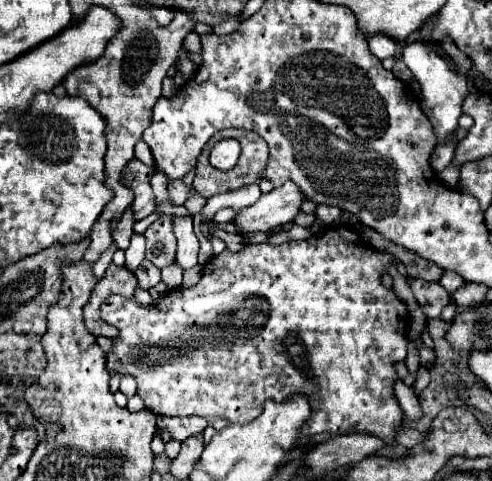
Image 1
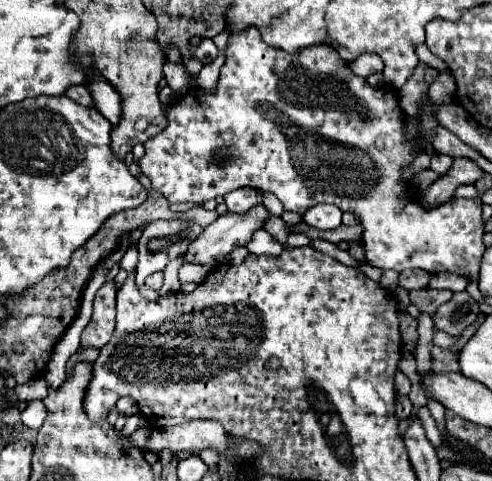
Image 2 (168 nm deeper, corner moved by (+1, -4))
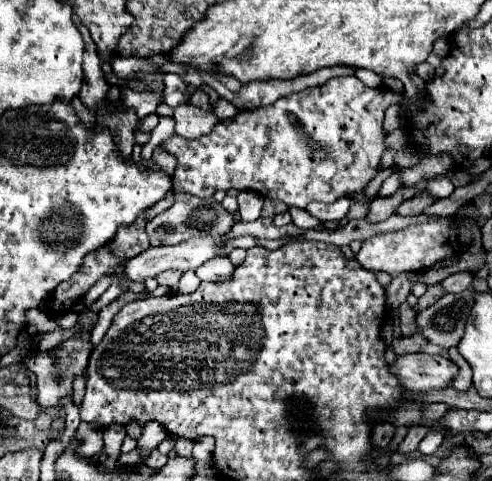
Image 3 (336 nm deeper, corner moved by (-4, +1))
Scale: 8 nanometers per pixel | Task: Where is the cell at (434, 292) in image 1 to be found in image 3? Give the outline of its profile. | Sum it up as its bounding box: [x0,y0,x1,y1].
[441,272,473,292]

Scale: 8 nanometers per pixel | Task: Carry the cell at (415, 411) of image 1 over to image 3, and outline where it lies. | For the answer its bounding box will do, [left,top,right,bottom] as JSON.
[419,432,443,456]

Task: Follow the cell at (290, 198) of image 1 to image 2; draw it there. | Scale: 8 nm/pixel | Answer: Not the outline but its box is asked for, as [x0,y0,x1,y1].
[186,205,270,265]

